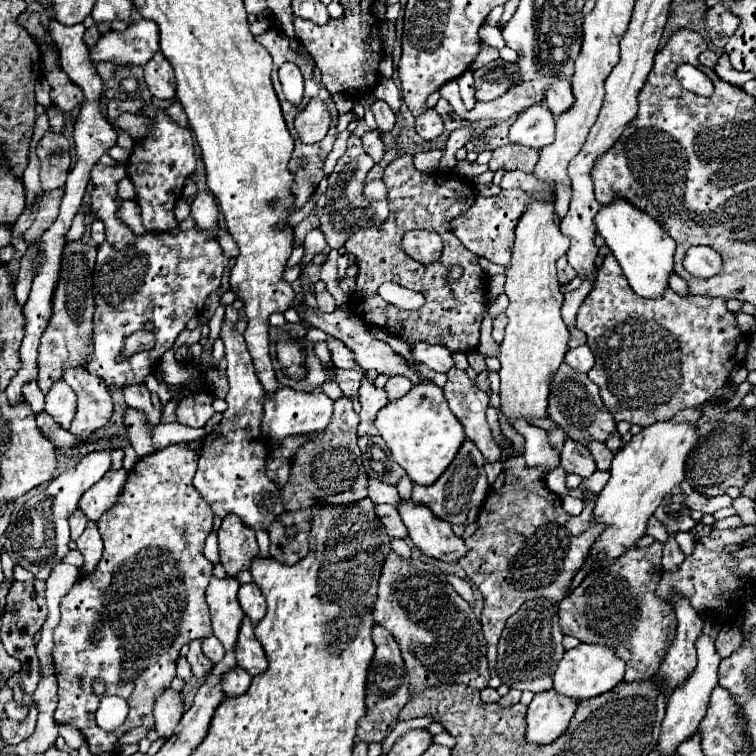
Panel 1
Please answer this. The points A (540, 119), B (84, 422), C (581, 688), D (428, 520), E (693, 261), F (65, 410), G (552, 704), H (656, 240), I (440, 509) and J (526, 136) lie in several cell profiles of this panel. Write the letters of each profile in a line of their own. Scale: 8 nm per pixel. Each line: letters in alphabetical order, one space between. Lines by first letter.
A J
B
C
D
E
F
G
H
I

